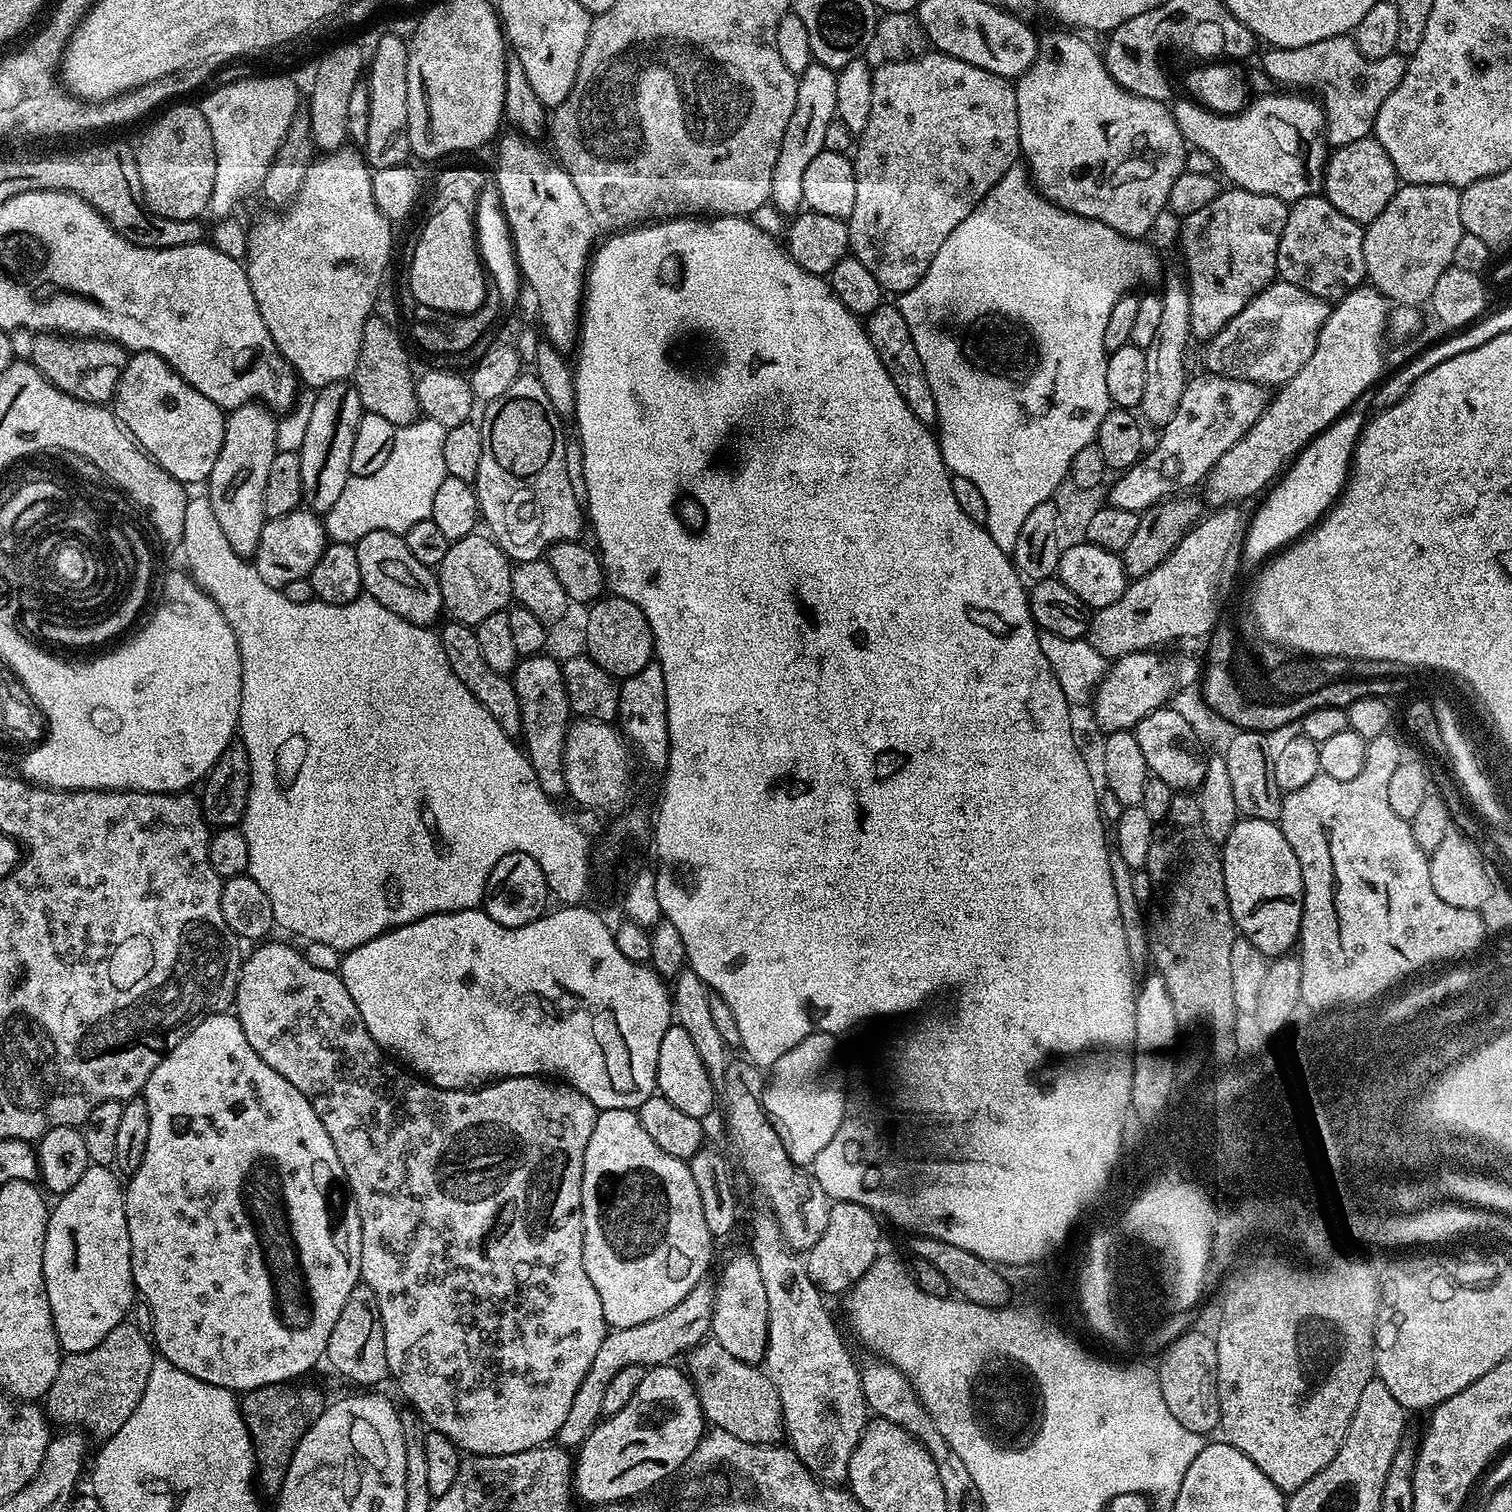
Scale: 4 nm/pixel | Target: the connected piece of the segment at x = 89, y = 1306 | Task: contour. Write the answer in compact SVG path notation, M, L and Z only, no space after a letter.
M89 1163L82 1178L51 1205L48 1213L48 1229L44 1235L44 1285L56 1337L65 1353L94 1350L106 1334L125 1323L127 1316L124 1315L132 1304L132 1296L134 1300L130 1234L126 1226L124 1188L119 1178L111 1167Z

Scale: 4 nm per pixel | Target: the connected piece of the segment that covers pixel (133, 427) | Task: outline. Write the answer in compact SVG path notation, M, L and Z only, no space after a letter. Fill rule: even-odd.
M134 352L127 357L114 397L114 411L120 423L128 429L133 440L145 449L166 474L170 474L182 485L203 485L208 479L214 462L222 450L224 437L225 409L220 408L204 394L198 394L178 373L162 358L153 352Z

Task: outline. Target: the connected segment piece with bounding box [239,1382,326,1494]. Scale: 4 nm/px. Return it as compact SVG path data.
M308 1382L271 1384L250 1390L239 1397L240 1415L244 1418L256 1455L255 1479L261 1489L264 1487L271 1494L279 1493L298 1442L326 1407L323 1394L304 1383Z

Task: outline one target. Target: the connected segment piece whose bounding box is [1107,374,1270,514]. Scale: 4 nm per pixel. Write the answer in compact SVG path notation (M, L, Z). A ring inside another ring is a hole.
M1194 375L1187 381L1174 416L1160 429L1156 445L1133 468L1121 471L1108 492L1107 503L1118 510L1141 513L1161 500L1203 485L1208 472L1258 422L1270 396L1265 385L1225 376Z

